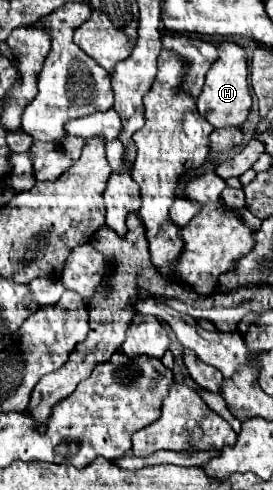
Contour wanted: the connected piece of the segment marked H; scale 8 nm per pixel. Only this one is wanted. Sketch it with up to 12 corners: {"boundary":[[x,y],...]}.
{"boundary":[[216,43],[198,113],[218,129],[252,105],[246,49]]}

